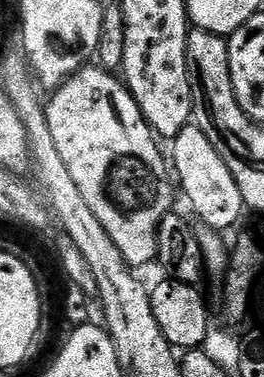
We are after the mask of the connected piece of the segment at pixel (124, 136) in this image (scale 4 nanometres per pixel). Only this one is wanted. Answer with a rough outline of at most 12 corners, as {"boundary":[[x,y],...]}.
{"boundary":[[86,67],[45,105],[63,163],[131,267],[174,212],[135,99]]}

